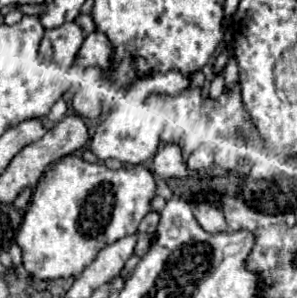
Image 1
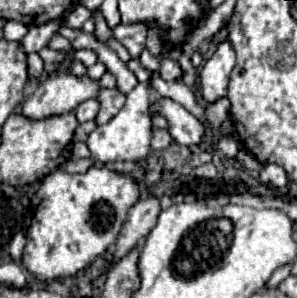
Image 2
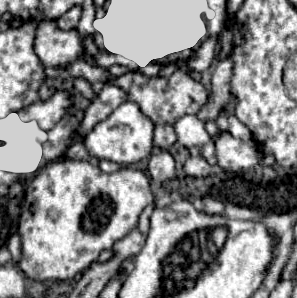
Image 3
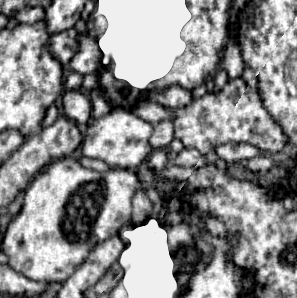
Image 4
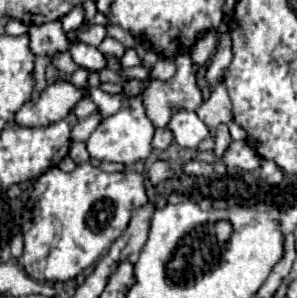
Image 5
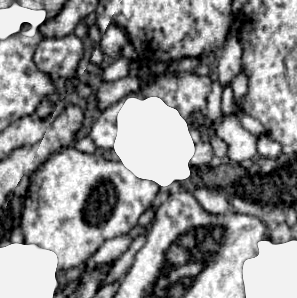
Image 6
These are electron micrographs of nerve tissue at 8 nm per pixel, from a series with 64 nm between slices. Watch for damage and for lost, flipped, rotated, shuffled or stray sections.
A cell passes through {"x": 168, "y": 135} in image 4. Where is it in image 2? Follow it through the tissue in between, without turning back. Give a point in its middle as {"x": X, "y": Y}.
{"x": 161, "y": 139}

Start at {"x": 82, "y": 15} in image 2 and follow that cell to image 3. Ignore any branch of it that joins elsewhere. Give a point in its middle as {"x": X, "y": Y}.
{"x": 69, "y": 22}

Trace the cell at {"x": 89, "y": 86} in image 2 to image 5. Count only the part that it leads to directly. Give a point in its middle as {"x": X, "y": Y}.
{"x": 59, "y": 100}

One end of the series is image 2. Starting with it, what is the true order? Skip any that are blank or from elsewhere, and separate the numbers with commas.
2, 5, 3, 6, 1, 4

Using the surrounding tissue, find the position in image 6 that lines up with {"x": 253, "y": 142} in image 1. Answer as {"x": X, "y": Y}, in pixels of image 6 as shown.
{"x": 265, "y": 133}

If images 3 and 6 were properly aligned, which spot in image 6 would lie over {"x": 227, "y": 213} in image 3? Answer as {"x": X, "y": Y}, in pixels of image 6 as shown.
{"x": 232, "y": 205}

